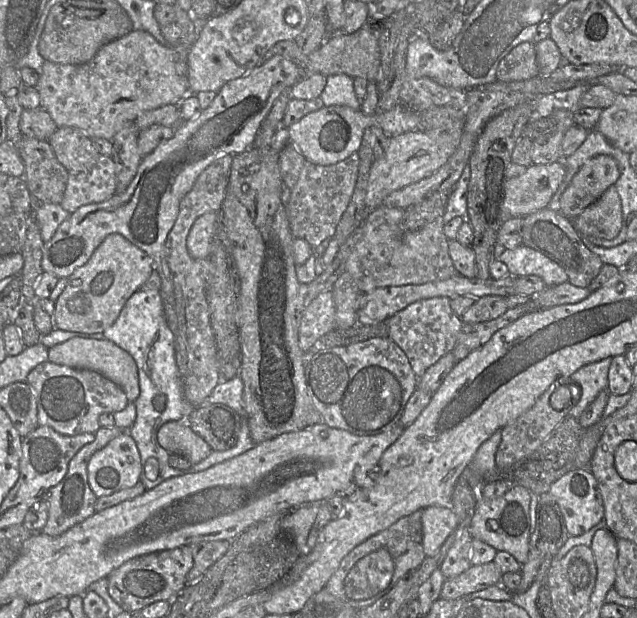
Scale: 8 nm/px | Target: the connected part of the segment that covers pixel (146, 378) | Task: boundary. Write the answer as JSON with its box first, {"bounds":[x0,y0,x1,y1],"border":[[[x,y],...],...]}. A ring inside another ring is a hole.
{"bounds":[103,290,194,490],"border":[[[159,290],[136,291],[126,301],[117,320],[103,332],[103,335],[107,340],[114,342],[127,351],[137,364],[140,393],[138,398],[133,402],[136,407],[136,419],[128,429],[128,433],[133,437],[139,450],[142,465],[140,481],[144,484],[145,489],[149,490],[169,478],[187,472],[175,469],[169,465],[168,459],[170,454],[158,443],[157,432],[166,422],[187,422],[186,418],[194,409],[184,397],[183,377],[176,363],[175,335],[167,323],[161,292]]]}

